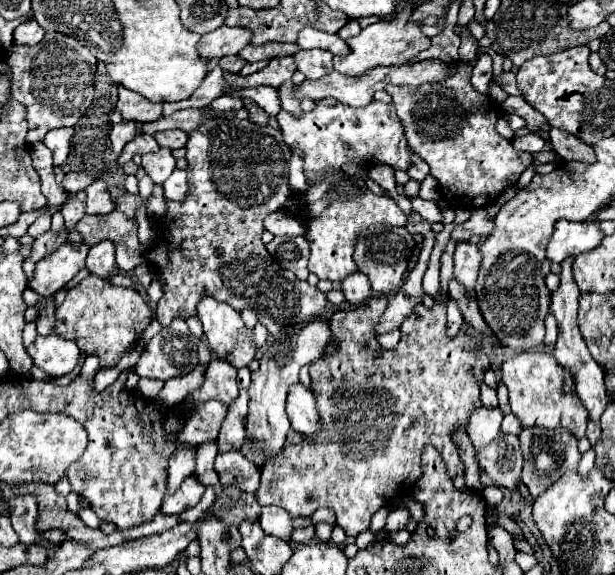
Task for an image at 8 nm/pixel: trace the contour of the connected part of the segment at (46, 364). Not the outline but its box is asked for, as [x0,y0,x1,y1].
[27,334,81,378]

